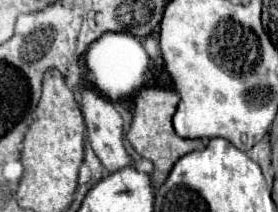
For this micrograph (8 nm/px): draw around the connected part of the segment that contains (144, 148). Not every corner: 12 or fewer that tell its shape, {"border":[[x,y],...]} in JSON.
{"border":[[137,93],[127,139],[153,163],[159,189],[169,171],[203,139],[183,139],[171,117],[179,93]]}

